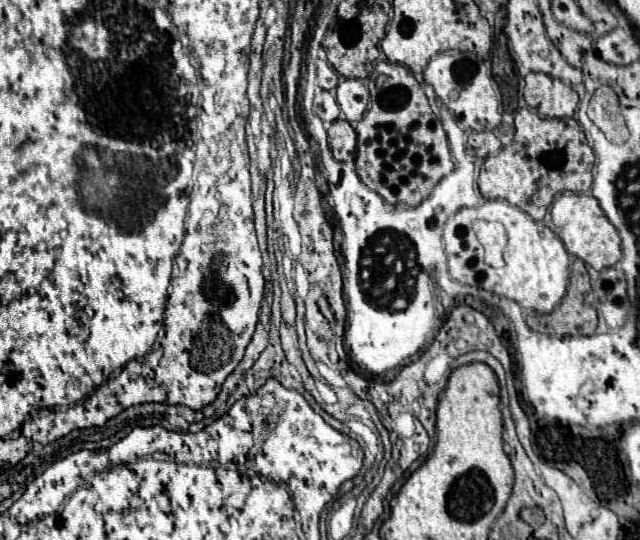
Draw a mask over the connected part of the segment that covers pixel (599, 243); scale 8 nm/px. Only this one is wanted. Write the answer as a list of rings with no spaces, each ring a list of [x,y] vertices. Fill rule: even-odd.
[[[561,194],[553,202],[551,220],[555,226],[555,234],[563,240],[567,252],[581,258],[591,268],[603,270],[603,268],[615,266],[619,262],[621,238],[619,238],[615,226],[607,220],[601,206],[595,202],[595,198],[585,196],[585,194]],[[577,234],[583,234],[583,238],[577,238]]]

